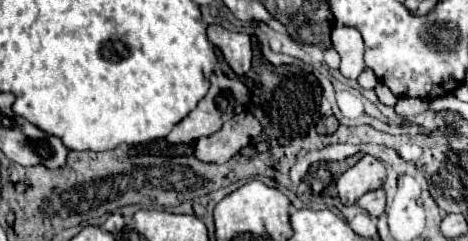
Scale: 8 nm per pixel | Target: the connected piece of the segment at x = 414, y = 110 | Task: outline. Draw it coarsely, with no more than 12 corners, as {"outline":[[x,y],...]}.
{"outline":[[400,98],[396,114],[412,118],[422,112],[422,100]]}

